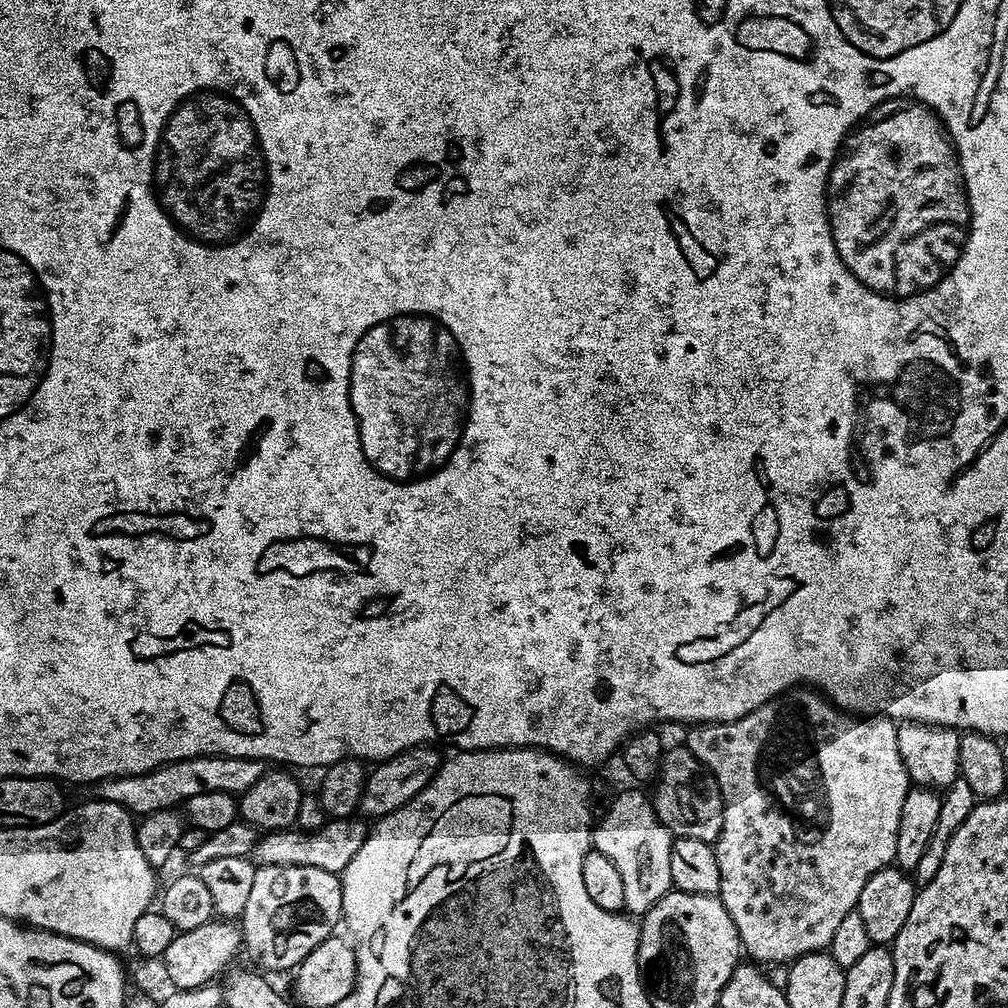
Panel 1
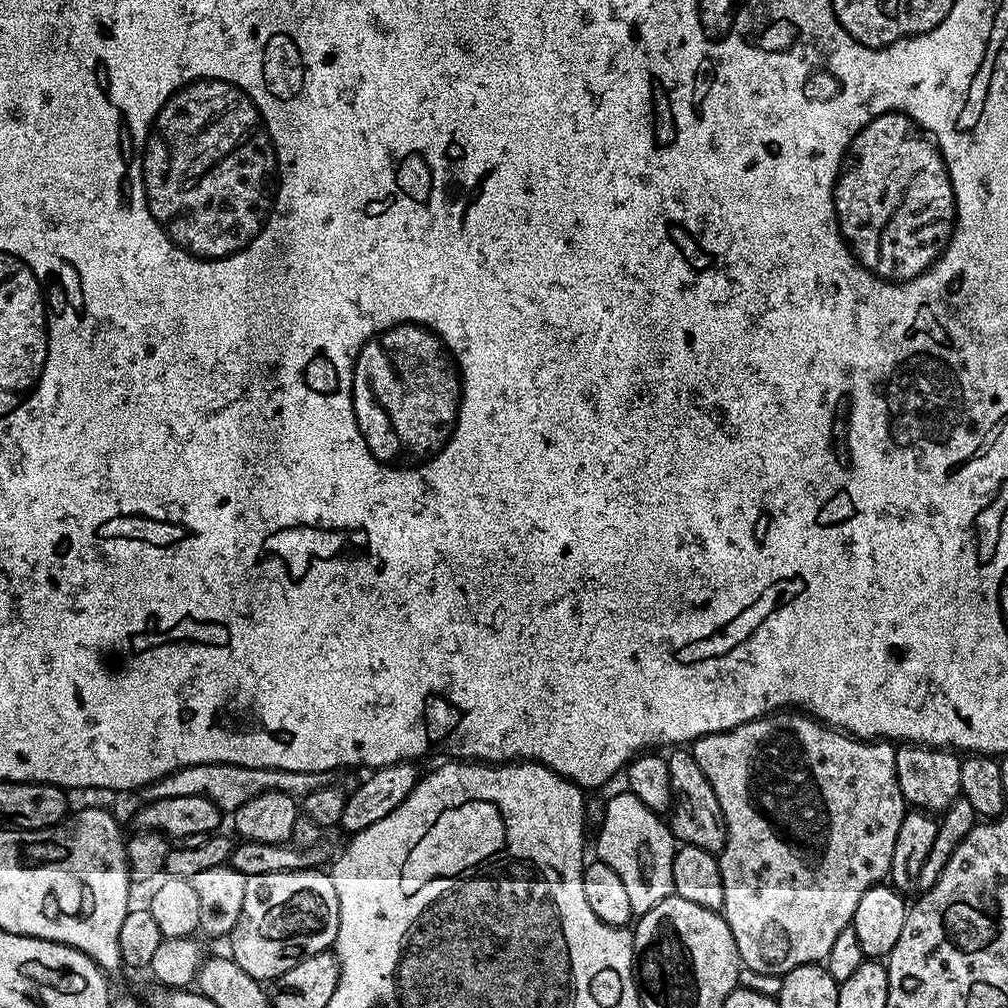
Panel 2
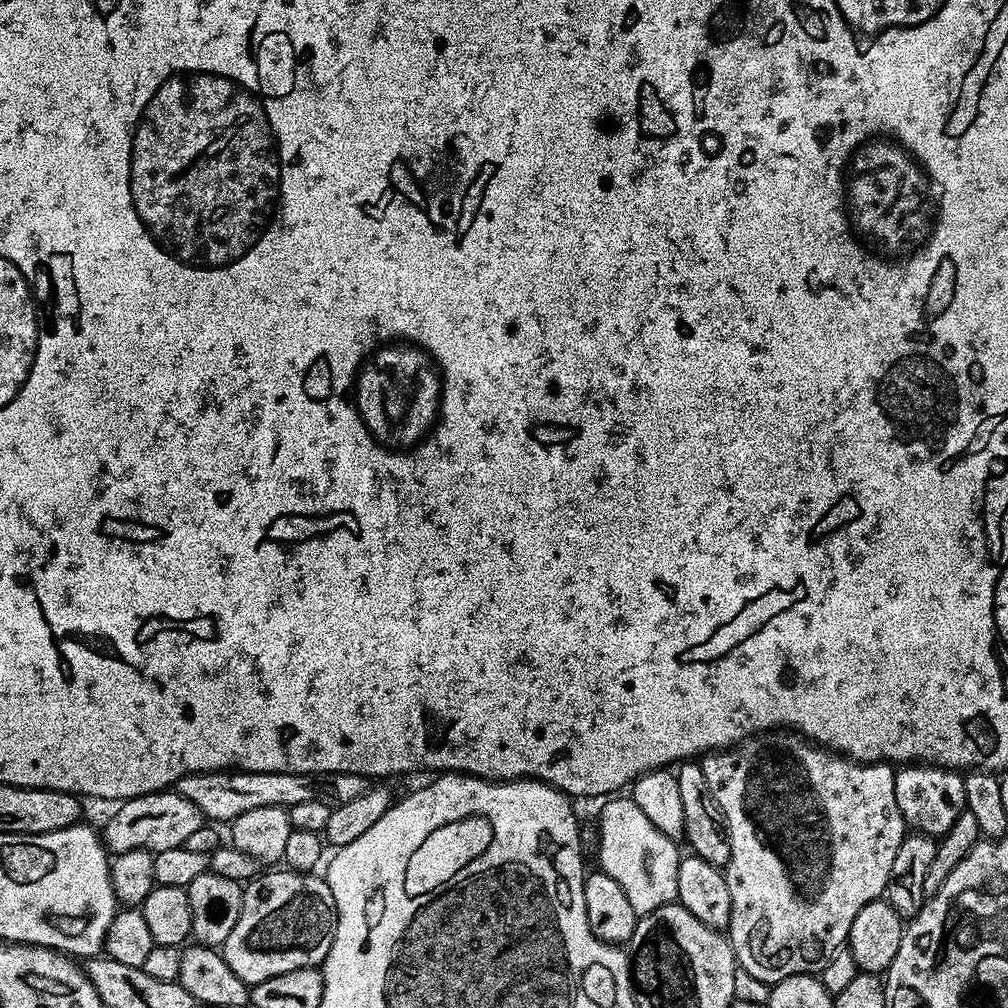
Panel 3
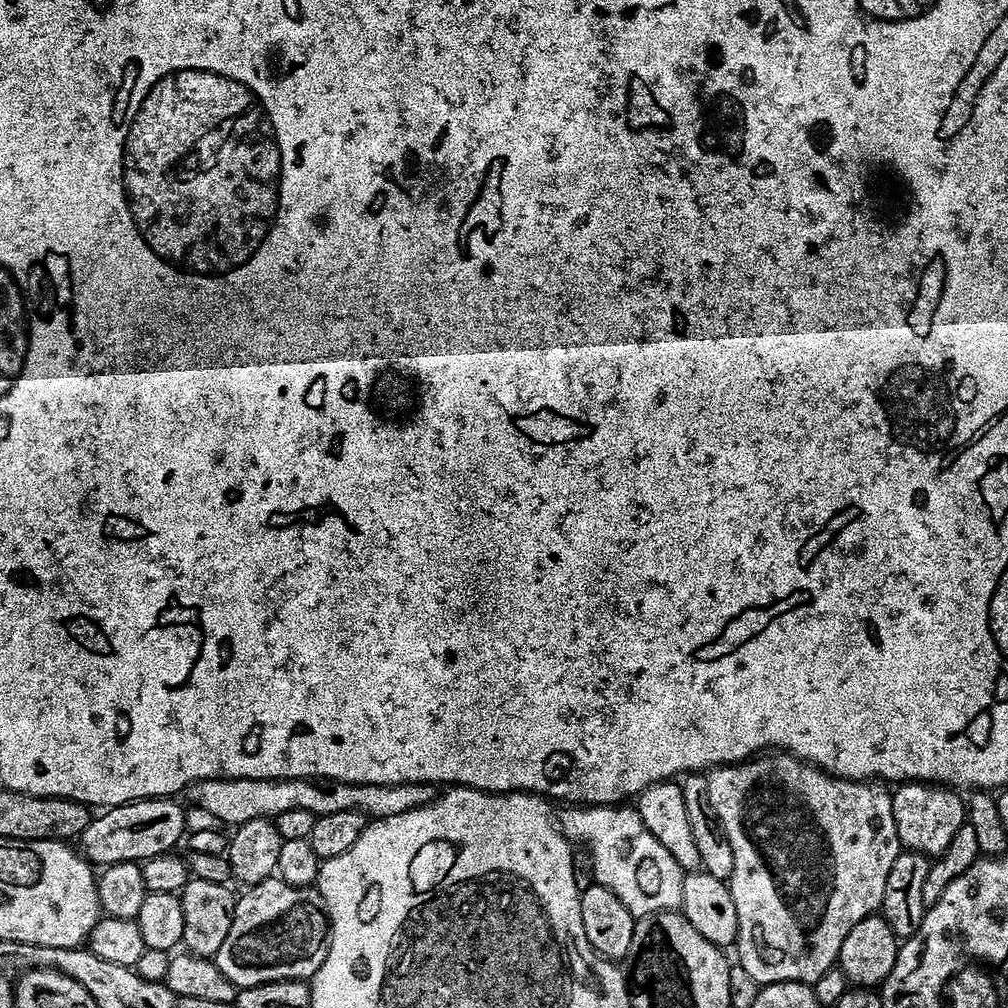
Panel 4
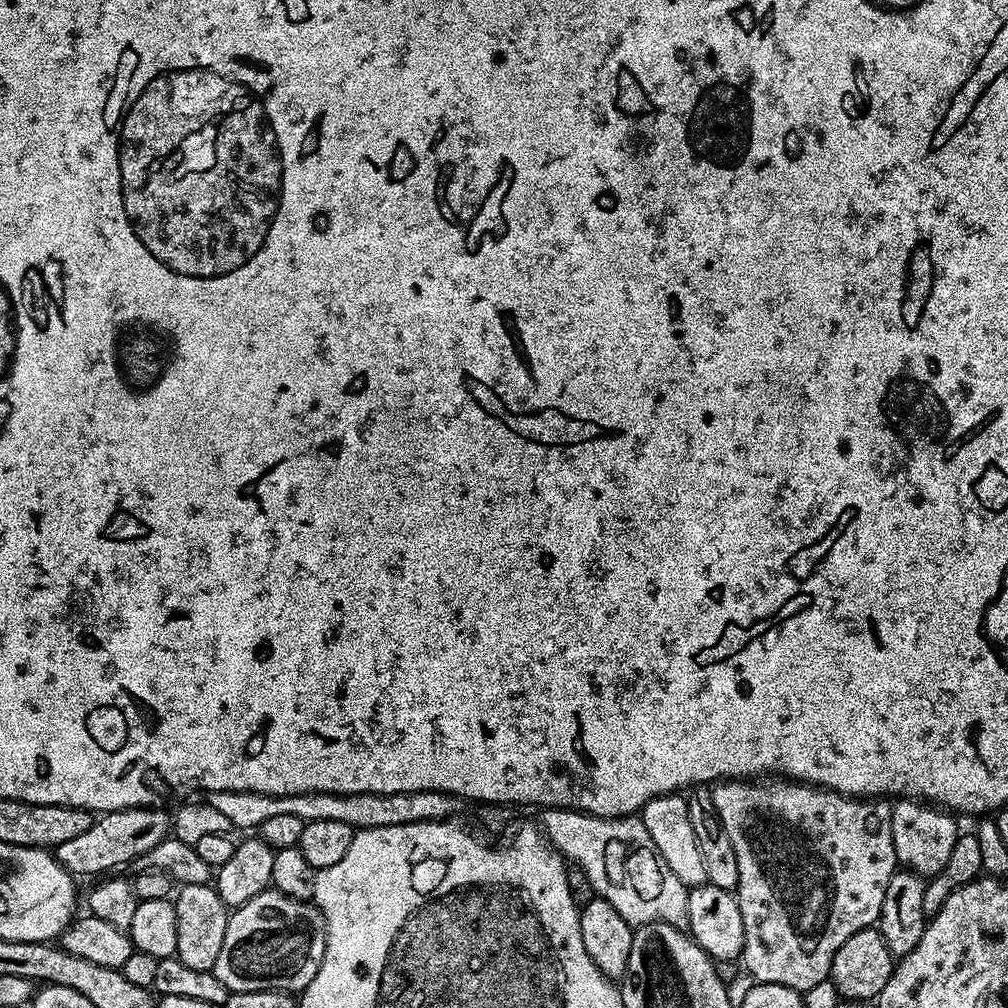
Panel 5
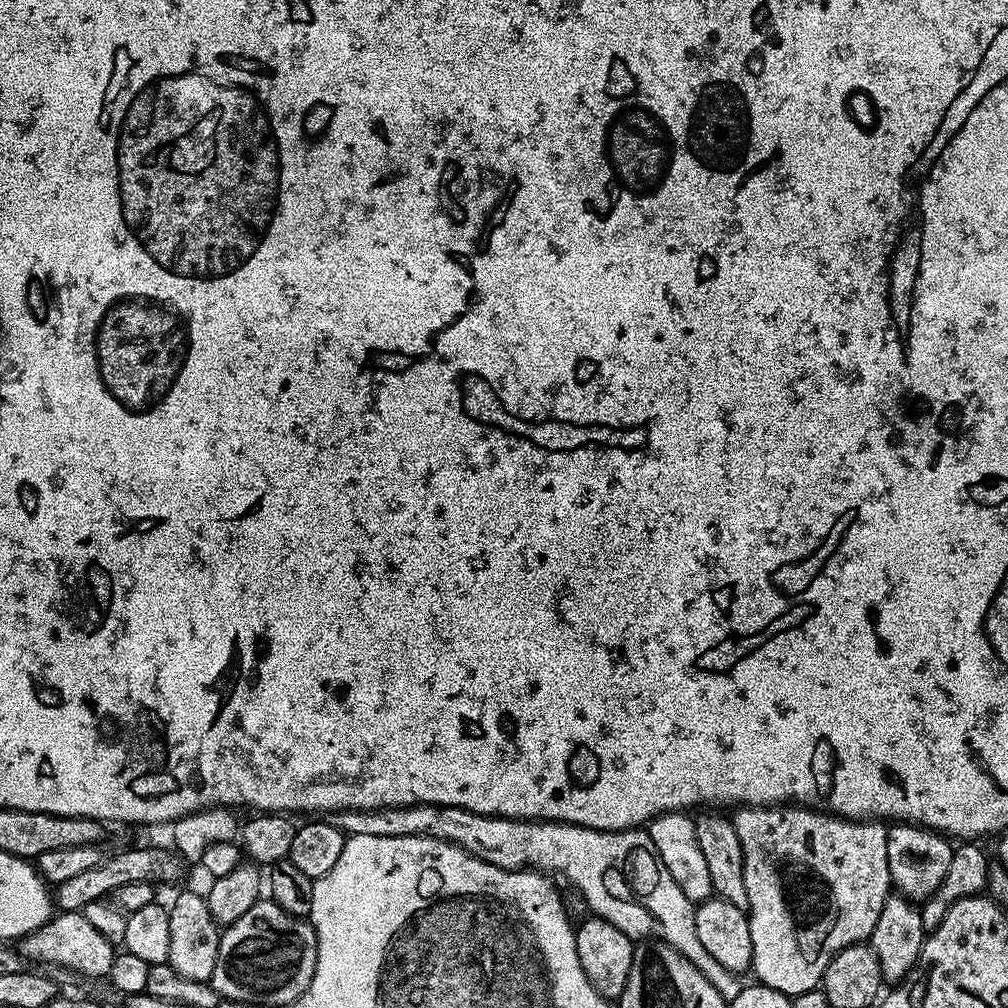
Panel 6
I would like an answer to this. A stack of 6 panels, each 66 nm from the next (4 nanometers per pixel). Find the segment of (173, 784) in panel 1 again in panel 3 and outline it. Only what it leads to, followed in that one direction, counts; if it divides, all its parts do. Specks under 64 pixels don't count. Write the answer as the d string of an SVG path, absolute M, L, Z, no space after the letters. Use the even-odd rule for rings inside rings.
M221 770L219 772L189 772L174 786L174 791L182 798L190 798L194 806L209 821L224 820L230 822L246 810L255 810L258 806L278 806L290 809L298 802L317 800L329 806L354 802L358 794L367 792L370 780L367 776L346 774L345 772L318 772L311 776L303 772L242 772L239 770Z

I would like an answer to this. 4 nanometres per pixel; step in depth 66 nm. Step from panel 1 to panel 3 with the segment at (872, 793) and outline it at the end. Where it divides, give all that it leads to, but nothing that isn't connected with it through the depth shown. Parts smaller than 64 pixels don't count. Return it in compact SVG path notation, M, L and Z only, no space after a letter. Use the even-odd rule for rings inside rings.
M795 730L761 732L758 736L750 736L739 744L733 744L731 748L713 750L699 757L698 763L702 775L706 777L706 786L710 786L710 794L724 816L724 827L728 829L730 858L722 871L726 886L730 886L732 909L726 935L732 942L737 965L743 971L745 968L754 979L761 980L764 986L776 984L782 978L790 978L794 974L818 974L826 962L830 962L832 955L847 945L850 926L854 926L858 910L881 899L890 882L890 870L894 870L894 854L898 854L898 846L902 846L906 835L906 825L898 810L898 798L894 798L896 774L893 765L887 762L862 764L859 760L850 760L847 756L805 740Z

